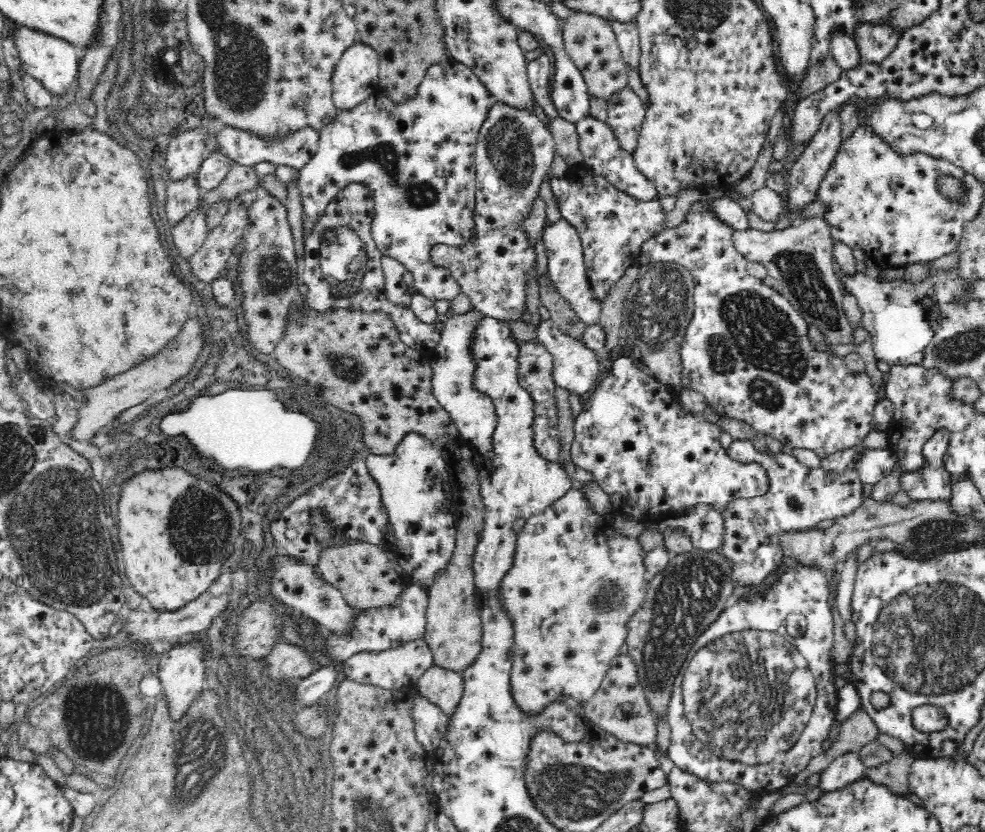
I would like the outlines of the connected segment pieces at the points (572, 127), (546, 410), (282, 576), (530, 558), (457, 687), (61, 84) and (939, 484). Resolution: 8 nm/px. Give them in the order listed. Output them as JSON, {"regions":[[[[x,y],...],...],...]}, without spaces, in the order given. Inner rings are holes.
{"regions":[[[[551,119],[548,124],[555,138],[556,152],[558,152],[571,166],[574,163],[584,163],[585,156],[580,148],[580,135],[577,123],[566,119]]],[[[528,343],[521,350],[520,378],[522,387],[528,389],[536,401],[537,417],[533,426],[538,452],[546,459],[558,461],[562,452],[562,440],[558,437],[558,404],[556,403],[556,381],[554,381],[553,356],[541,345]]],[[[277,556],[274,558],[275,569],[273,570],[273,579],[271,582],[270,591],[273,593],[273,596],[276,600],[283,602],[287,606],[293,607],[294,609],[300,610],[306,617],[312,619],[322,624],[327,630],[331,631],[336,635],[346,635],[355,632],[357,624],[355,622],[360,620],[360,614],[363,612],[359,609],[352,608],[343,597],[343,594],[327,585],[318,579],[318,576],[312,573],[312,565],[305,565],[304,563],[296,563],[292,557]]],[[[570,488],[542,512],[525,520],[517,534],[514,566],[500,586],[503,604],[514,619],[509,683],[518,711],[533,719],[562,698],[572,697],[583,703],[598,690],[612,659],[620,655],[620,646],[626,642],[630,620],[645,603],[651,577],[645,558],[646,552],[638,537],[616,534],[616,526],[604,522],[602,514],[598,514],[580,488]]],[[[435,662],[430,664],[430,668],[426,668],[426,672],[422,673],[415,685],[418,694],[441,706],[447,715],[460,700],[462,686],[463,680],[459,671],[444,668]]],[[[16,24],[13,26],[17,27],[16,44],[25,72],[42,83],[54,100],[72,89],[79,80],[81,63],[75,45],[70,44],[70,41],[62,40],[62,37],[52,36]]],[[[938,431],[924,446],[924,454],[930,464],[924,472],[904,473],[903,490],[915,501],[942,501],[948,503],[951,486],[943,470],[943,456],[946,450],[946,431]]]]}

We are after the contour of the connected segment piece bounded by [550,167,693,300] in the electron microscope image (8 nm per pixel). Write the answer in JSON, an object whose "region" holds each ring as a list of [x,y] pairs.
{"region":[[[588,167],[582,168],[580,174],[568,170],[564,177],[552,177],[550,186],[561,216],[580,233],[589,281],[600,300],[605,298],[606,292],[626,272],[626,268],[638,261],[643,242],[668,228],[670,224],[680,224],[693,213],[689,209],[686,216],[683,216],[683,210],[666,210],[659,199],[638,200],[601,174],[596,176],[594,182]]]}

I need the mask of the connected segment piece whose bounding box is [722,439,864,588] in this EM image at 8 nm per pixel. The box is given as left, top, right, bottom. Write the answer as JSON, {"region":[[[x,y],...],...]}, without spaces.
{"region":[[[734,439],[727,452],[734,460],[744,463],[758,463],[767,470],[769,482],[764,494],[748,499],[736,499],[723,513],[726,523],[726,540],[723,553],[733,560],[733,577],[740,584],[751,588],[762,582],[780,566],[783,554],[778,546],[778,530],[802,530],[815,526],[818,520],[849,515],[864,500],[864,482],[854,469],[849,467],[842,473],[819,468],[808,468],[798,458],[786,453],[761,453],[754,449],[750,439]]]}

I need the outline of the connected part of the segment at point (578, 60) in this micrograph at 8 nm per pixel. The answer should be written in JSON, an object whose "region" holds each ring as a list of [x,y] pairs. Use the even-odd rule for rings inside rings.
{"region":[[[574,10],[561,20],[561,29],[565,53],[580,69],[592,95],[608,99],[614,92],[628,87],[628,65],[617,43],[612,22],[597,14]]]}

